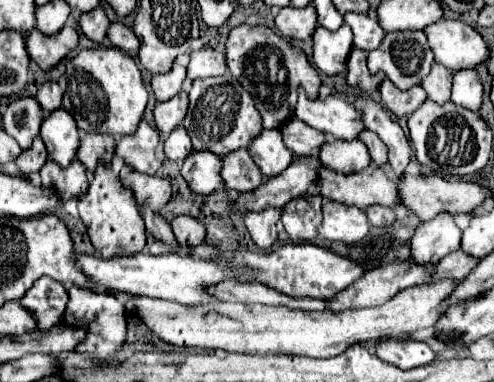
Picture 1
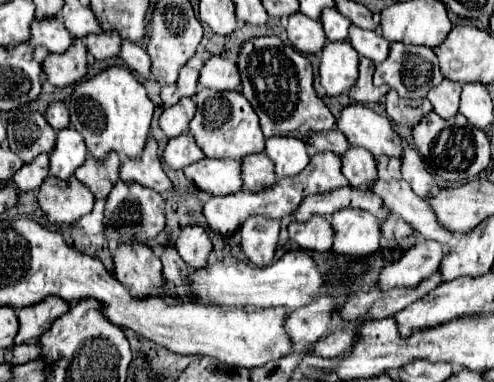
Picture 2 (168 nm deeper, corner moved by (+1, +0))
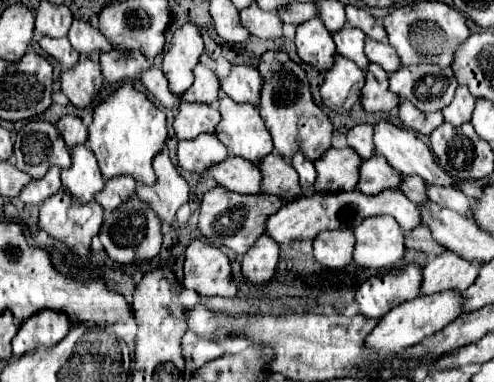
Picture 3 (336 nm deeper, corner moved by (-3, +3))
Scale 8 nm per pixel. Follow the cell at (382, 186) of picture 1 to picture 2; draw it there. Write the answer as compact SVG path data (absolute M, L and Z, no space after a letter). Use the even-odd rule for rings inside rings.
M378 180L372 186L372 192L378 192L382 196L386 208L390 212L402 216L418 234L422 234L428 240L436 240L440 244L448 244L452 238L452 232L448 232L440 222L436 220L434 210L426 200L416 196L412 188L406 184L406 180L392 180L384 182Z

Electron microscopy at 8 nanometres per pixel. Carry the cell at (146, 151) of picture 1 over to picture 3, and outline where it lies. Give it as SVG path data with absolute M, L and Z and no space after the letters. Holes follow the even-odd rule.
M160 151L154 157L152 167L156 173L156 183L144 185L142 181L138 181L136 195L148 201L166 225L172 225L178 207L188 201L188 183L174 169L168 151Z

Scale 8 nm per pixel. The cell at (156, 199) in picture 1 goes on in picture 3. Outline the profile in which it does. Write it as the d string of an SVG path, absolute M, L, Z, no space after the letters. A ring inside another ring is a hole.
M130 195L126 201L120 203L118 209L104 213L100 241L106 253L118 263L134 263L136 259L152 259L154 255L158 255L162 247L162 219L154 213L154 209L146 201L138 199L136 195Z

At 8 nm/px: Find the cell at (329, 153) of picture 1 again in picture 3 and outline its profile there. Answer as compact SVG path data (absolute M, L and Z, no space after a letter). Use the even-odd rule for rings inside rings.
M372 155L370 159L364 159L360 165L360 181L358 189L366 195L378 195L384 189L398 187L400 173L390 169L390 163L382 155Z

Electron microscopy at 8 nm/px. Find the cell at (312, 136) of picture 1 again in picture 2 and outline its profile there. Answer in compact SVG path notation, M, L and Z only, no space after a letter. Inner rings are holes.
M330 130L330 132L318 132L316 136L310 136L310 146L314 146L314 150L324 152L330 150L334 154L344 154L350 148L350 142L346 140L346 136L340 130Z

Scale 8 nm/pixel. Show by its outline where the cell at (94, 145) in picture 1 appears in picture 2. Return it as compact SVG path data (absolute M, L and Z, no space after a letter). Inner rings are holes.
M112 152L106 162L98 162L92 156L88 156L84 166L78 168L76 178L82 184L86 184L86 188L90 188L98 200L102 200L110 194L110 188L120 180L118 170L120 170L120 158L116 152Z

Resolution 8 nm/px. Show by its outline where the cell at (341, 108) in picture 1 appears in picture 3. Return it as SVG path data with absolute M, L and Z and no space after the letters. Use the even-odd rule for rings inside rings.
M386 119L374 123L374 147L376 153L384 155L386 161L400 173L416 173L426 183L454 185L454 179L450 179L450 175L434 163L434 155L428 145L424 145L408 129L400 129Z

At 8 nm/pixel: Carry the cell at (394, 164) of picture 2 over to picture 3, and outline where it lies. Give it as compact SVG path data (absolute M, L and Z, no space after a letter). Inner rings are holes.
M402 175L402 181L400 181L398 189L400 189L410 201L414 201L418 207L426 205L426 201L428 201L426 191L424 191L424 189L426 189L426 183L424 183L422 177L418 177L418 175Z

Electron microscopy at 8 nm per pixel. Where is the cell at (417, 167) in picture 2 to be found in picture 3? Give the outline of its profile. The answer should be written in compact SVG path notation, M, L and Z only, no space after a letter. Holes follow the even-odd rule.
M426 185L426 195L430 201L446 207L446 209L452 209L452 211L458 211L458 213L466 213L470 215L472 207L470 207L470 201L456 189L452 187L440 187L440 185Z

